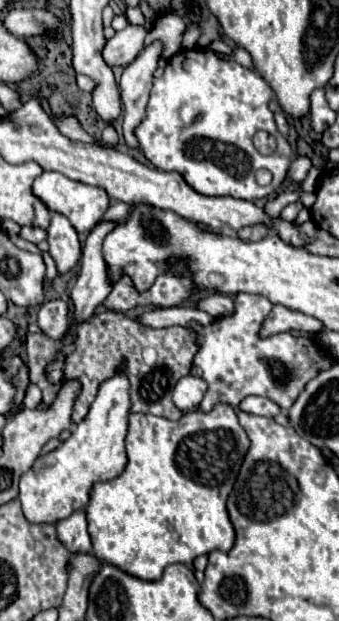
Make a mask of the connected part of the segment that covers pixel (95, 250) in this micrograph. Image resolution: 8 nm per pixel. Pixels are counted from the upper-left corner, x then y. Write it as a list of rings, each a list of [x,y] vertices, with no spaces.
[[[98,223],[86,239],[86,247],[80,259],[82,269],[70,291],[74,323],[84,323],[90,319],[96,313],[96,307],[102,305],[112,291],[106,279],[106,261],[102,259],[102,241],[110,227],[114,227],[114,223]]]

